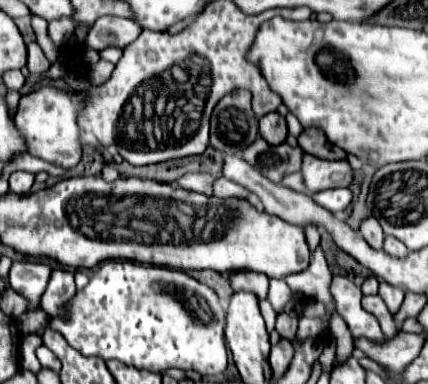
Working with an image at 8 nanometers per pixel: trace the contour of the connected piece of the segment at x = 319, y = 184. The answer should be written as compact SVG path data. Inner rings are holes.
M304 155L302 163L302 175L308 193L332 189L332 187L350 187L354 171L348 163L344 161L322 161L320 157Z

